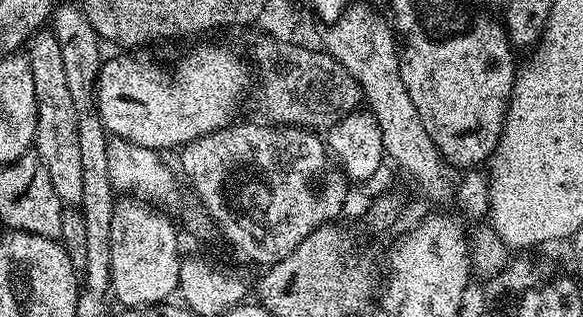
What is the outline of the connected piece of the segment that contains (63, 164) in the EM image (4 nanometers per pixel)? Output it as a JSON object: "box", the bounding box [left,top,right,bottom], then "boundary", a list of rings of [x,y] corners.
{"box":[26,31,82,206],"boundary":[[[40,31],[31,38],[26,56],[34,75],[36,96],[36,139],[34,152],[42,159],[50,183],[65,206],[79,206],[82,199],[82,158],[78,147],[78,127],[74,99],[70,99],[70,87],[66,87],[66,67],[62,65],[62,51],[58,39],[50,31]]]}

